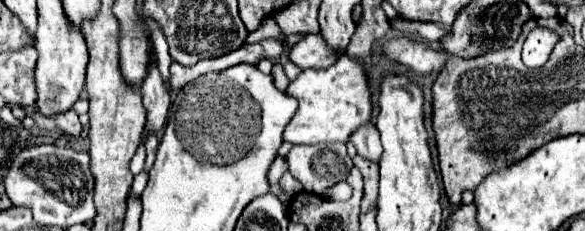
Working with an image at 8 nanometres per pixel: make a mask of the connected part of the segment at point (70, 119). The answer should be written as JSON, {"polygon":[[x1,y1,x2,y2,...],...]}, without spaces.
{"polygon":[[76,111,62,113,62,115,54,117,54,121,56,121,56,125,62,129,62,132,69,136,78,137,82,132,82,125,80,121,78,121]]}

